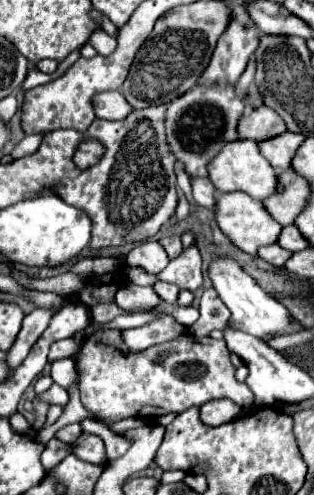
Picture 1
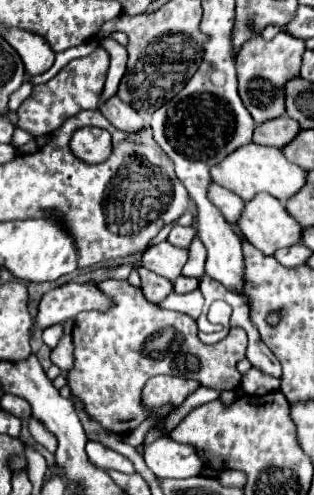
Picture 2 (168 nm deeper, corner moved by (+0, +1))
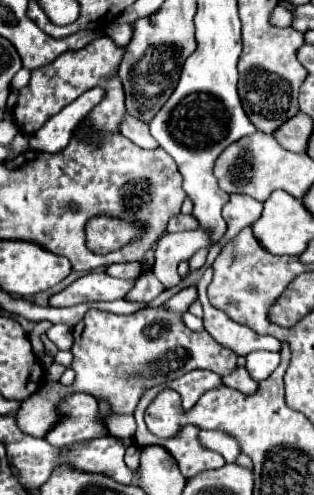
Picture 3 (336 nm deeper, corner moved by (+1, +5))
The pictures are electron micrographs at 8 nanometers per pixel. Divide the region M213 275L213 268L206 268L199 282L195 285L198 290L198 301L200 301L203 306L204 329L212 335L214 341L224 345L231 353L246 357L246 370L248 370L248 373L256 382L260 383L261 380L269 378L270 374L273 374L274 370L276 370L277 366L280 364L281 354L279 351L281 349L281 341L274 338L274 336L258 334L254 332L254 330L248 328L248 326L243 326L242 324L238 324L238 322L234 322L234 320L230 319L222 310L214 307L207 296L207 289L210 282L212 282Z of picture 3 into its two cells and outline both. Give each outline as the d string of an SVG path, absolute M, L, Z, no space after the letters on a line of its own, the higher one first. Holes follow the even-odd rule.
M206 268L199 282L195 285L198 290L198 301L203 306L203 326L214 341L224 345L231 353L246 357L250 352L265 350L278 352L281 349L281 341L274 336L263 335L234 322L227 314L210 303L207 289L213 279L213 268Z
M257 350L250 352L246 356L246 370L256 382L269 378L270 374L274 373L277 366L280 364L280 352L270 352L265 350Z

